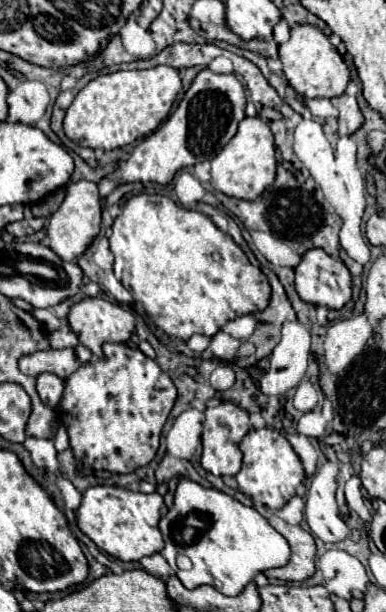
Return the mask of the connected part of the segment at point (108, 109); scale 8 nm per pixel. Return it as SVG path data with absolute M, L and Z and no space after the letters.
M157 65L145 71L115 71L89 81L71 107L67 109L63 129L65 135L81 147L117 149L133 145L137 139L153 133L169 115L177 93L181 91L179 71L167 65Z

